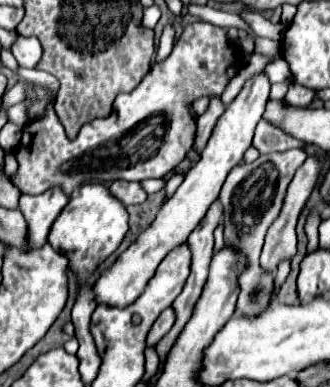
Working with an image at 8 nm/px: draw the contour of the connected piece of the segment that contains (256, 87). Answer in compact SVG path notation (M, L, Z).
M263 74L249 80L243 86L239 96L225 108L223 116L217 120L213 134L211 134L205 150L201 152L199 162L187 172L183 184L167 200L167 204L159 210L153 224L123 254L119 254L119 258L115 260L115 264L111 268L107 268L99 276L99 280L93 286L93 298L97 304L107 304L113 308L127 308L141 296L141 292L145 290L147 282L153 278L161 260L167 256L167 252L173 246L179 246L187 240L187 236L201 222L201 218L205 216L209 206L217 200L219 190L221 190L227 174L231 172L231 168L243 160L243 154L251 146L255 126L265 112L267 100L269 100L269 80Z

